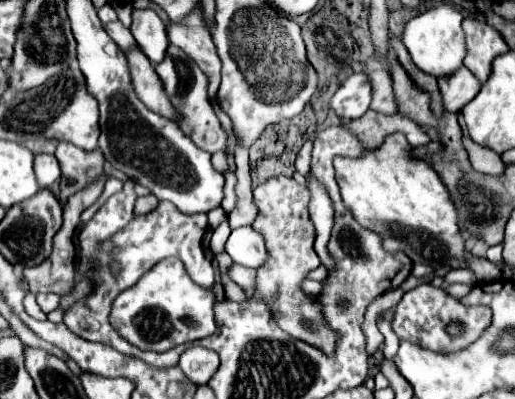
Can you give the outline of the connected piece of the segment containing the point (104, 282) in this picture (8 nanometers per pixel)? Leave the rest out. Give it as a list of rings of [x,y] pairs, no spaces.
[[[161,201],[157,205],[157,209],[153,209],[151,213],[135,215],[127,227],[123,227],[111,239],[103,241],[97,247],[97,265],[87,273],[87,277],[93,281],[95,289],[81,303],[75,303],[65,311],[65,325],[83,339],[111,345],[117,351],[137,357],[149,363],[149,365],[155,365],[155,367],[173,367],[173,365],[177,365],[179,355],[183,353],[183,345],[173,347],[173,349],[169,349],[164,353],[141,351],[137,347],[129,345],[125,339],[121,339],[119,333],[109,325],[109,309],[111,309],[113,299],[123,289],[135,285],[139,281],[139,277],[143,273],[147,273],[165,255],[173,255],[173,257],[181,259],[187,273],[189,273],[189,277],[197,285],[213,287],[213,275],[215,275],[213,265],[211,265],[209,259],[205,259],[205,253],[203,253],[203,247],[201,247],[205,231],[207,231],[207,215],[205,213],[183,215],[169,201]]]

